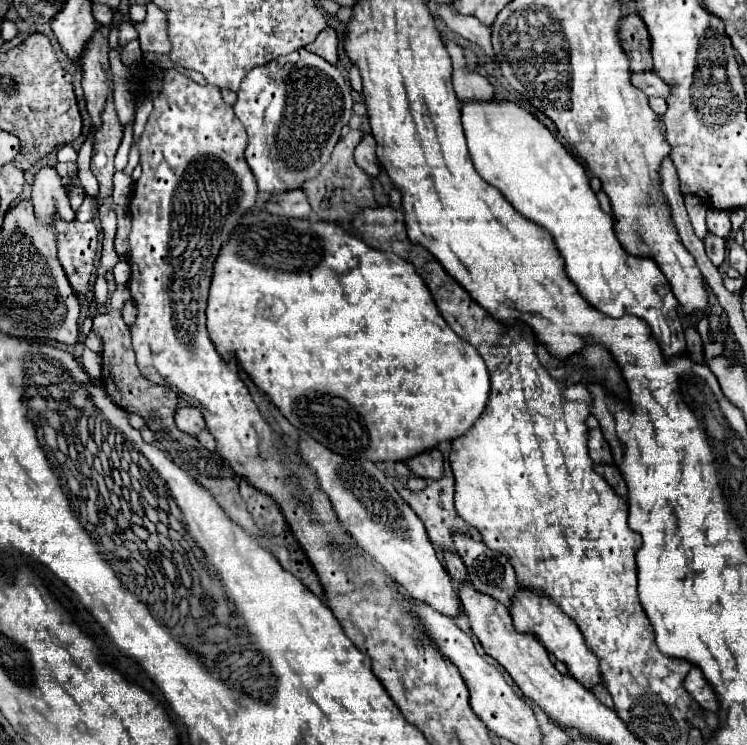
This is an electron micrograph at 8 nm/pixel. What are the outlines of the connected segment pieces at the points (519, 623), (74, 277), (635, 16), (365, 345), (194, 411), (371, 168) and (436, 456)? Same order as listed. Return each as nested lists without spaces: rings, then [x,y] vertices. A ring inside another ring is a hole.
[[[519,589],[517,601],[511,607],[511,617],[517,631],[533,635],[547,649],[547,653],[551,653],[557,661],[563,661],[567,665],[569,675],[577,679],[585,689],[593,689],[595,685],[603,681],[601,671],[599,671],[599,659],[587,647],[575,621],[571,621],[571,617],[567,617],[563,611],[559,611],[559,607],[553,601],[549,601],[545,595]]]
[[[55,215],[53,223],[59,235],[59,263],[65,269],[65,275],[77,295],[85,295],[91,289],[91,279],[95,275],[95,257],[99,231],[95,223],[63,221]]]
[[[631,13],[621,19],[621,43],[631,61],[633,73],[653,71],[651,61],[651,37],[645,21],[639,13]]]
[[[263,207],[247,211],[231,239],[223,245],[221,255],[217,257],[217,263],[213,267],[207,303],[207,329],[217,351],[223,357],[233,355],[249,373],[253,383],[271,397],[275,407],[287,417],[293,427],[349,459],[365,457],[373,463],[405,461],[415,453],[435,447],[439,441],[453,441],[465,435],[465,431],[473,427],[473,421],[477,421],[477,417],[485,411],[485,405],[489,401],[491,385],[485,361],[477,355],[477,349],[471,343],[465,343],[457,333],[453,333],[445,319],[439,315],[437,307],[433,305],[433,297],[423,279],[415,273],[415,267],[393,253],[383,253],[379,249],[369,247],[361,239],[345,233],[339,225],[321,221],[317,217],[301,221],[275,217]]]
[[[183,407],[175,413],[175,423],[179,431],[189,435],[199,435],[205,429],[205,419],[197,407]]]
[[[365,135],[363,141],[355,147],[355,161],[357,165],[371,177],[377,177],[379,175],[379,161],[377,161],[377,155],[375,155],[375,139],[373,135]]]
[[[431,449],[423,455],[417,455],[417,457],[409,459],[407,465],[415,477],[421,477],[425,481],[441,479],[441,475],[443,475],[443,457],[441,457],[439,449]]]

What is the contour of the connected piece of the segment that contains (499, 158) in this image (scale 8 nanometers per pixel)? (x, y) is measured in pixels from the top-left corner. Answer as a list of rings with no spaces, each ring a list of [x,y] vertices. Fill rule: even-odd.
[[[467,101],[467,103],[463,103],[463,107],[461,107],[461,122],[469,155],[471,155],[475,171],[477,171],[477,173],[479,173],[489,185],[497,187],[497,189],[503,193],[503,197],[509,199],[509,203],[511,203],[511,205],[513,205],[513,207],[515,207],[525,219],[533,221],[535,225],[539,225],[539,227],[543,227],[543,229],[547,229],[547,231],[551,233],[551,237],[553,237],[553,241],[555,241],[555,247],[559,249],[559,253],[561,253],[561,257],[563,257],[563,261],[565,261],[565,273],[567,273],[567,277],[573,281],[573,285],[579,289],[581,297],[583,297],[585,301],[589,301],[591,307],[595,307],[597,311],[601,311],[601,313],[607,315],[607,317],[637,315],[639,319],[649,321],[649,327],[651,327],[651,331],[653,331],[653,337],[659,341],[663,355],[665,355],[665,357],[671,357],[671,355],[683,355],[687,343],[685,343],[683,325],[681,325],[681,319],[679,319],[679,313],[677,313],[677,305],[679,305],[679,301],[675,299],[675,295],[673,295],[673,291],[671,291],[671,285],[667,283],[665,275],[661,273],[661,269],[657,267],[657,263],[655,263],[653,259],[649,259],[649,257],[635,257],[635,255],[629,255],[629,253],[623,249],[623,245],[619,243],[619,239],[617,239],[617,235],[615,235],[615,229],[613,229],[613,217],[607,215],[607,213],[599,207],[599,201],[597,201],[593,189],[589,187],[589,177],[587,177],[583,165],[581,165],[581,163],[579,163],[579,161],[577,161],[577,159],[575,159],[575,157],[573,157],[573,155],[571,155],[571,153],[569,153],[569,151],[567,151],[567,149],[565,149],[565,147],[563,147],[563,145],[561,145],[561,143],[549,133],[549,129],[547,129],[543,123],[539,123],[531,113],[523,111],[521,107],[517,107],[517,105],[511,103],[511,101],[489,101],[489,103]]]

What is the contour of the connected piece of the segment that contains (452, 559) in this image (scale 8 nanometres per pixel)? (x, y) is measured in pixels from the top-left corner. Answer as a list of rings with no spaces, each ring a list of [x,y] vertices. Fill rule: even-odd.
[[[445,551],[443,557],[445,557],[447,571],[449,571],[451,579],[453,579],[455,583],[467,583],[467,581],[469,581],[469,575],[467,575],[467,571],[465,571],[465,565],[461,563],[461,557],[455,555],[455,553],[449,555],[449,551]]]

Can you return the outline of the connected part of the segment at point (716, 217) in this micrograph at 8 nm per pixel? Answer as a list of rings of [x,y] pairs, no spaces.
[[[709,207],[707,211],[707,229],[717,235],[717,237],[727,237],[731,233],[731,223],[729,223],[729,217],[725,211],[721,209],[715,209],[715,207]]]

